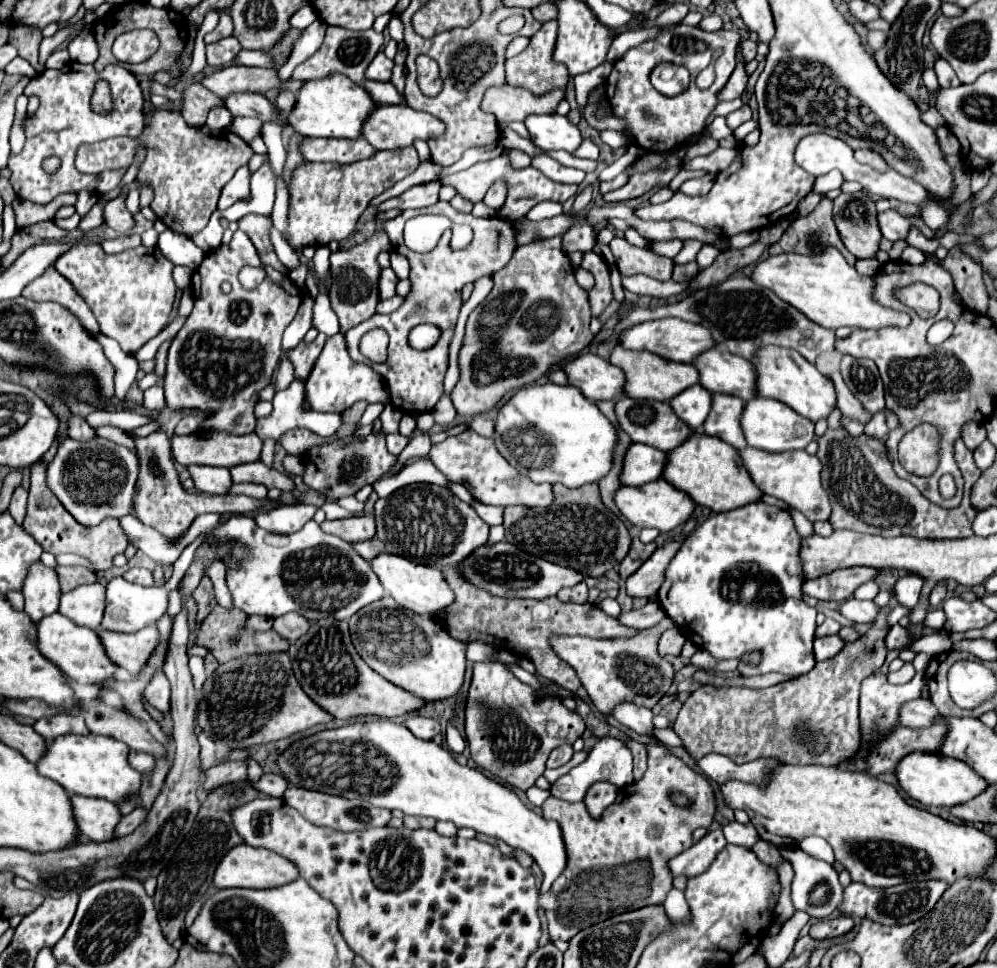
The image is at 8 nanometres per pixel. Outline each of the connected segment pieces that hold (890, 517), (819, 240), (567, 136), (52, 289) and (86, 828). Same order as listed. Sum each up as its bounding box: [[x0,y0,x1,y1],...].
[[817,430,981,538],[771,198,847,256],[525,114,583,152],[23,268,99,336],[73,796,123,842]]

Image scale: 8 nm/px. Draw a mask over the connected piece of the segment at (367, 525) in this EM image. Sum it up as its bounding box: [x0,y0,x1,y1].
[321,514,375,542]

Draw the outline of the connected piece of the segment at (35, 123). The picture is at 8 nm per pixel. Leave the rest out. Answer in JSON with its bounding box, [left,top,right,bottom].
[9,62,145,204]

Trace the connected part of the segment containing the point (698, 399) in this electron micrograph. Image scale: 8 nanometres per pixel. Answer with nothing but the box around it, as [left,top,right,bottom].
[671,384,711,428]

